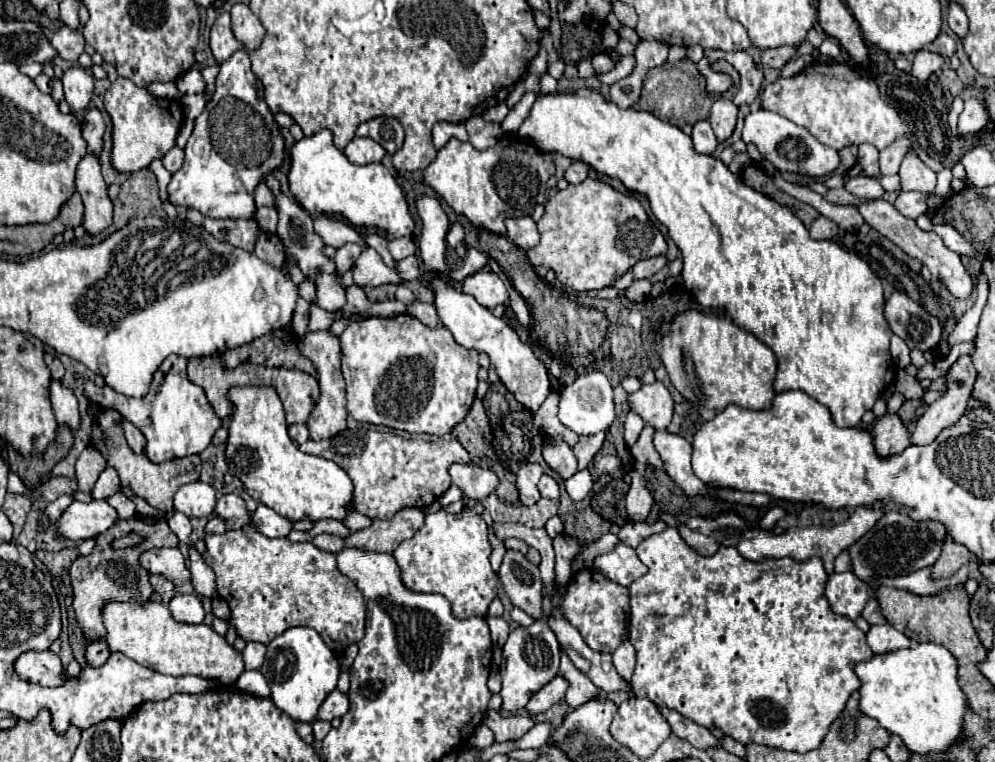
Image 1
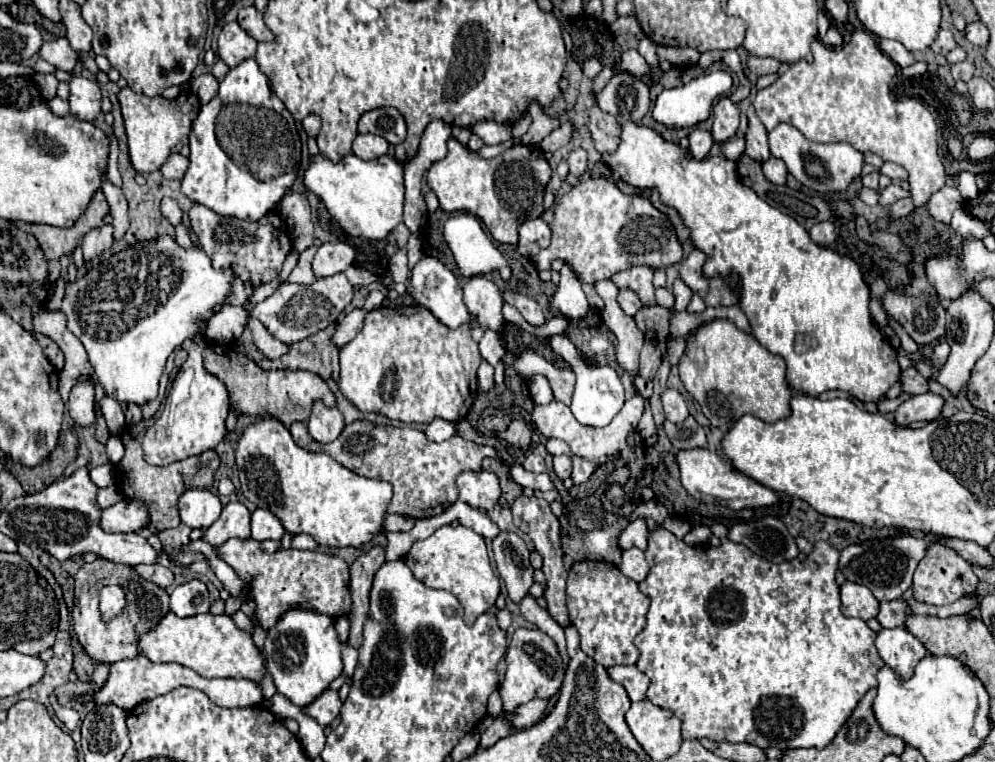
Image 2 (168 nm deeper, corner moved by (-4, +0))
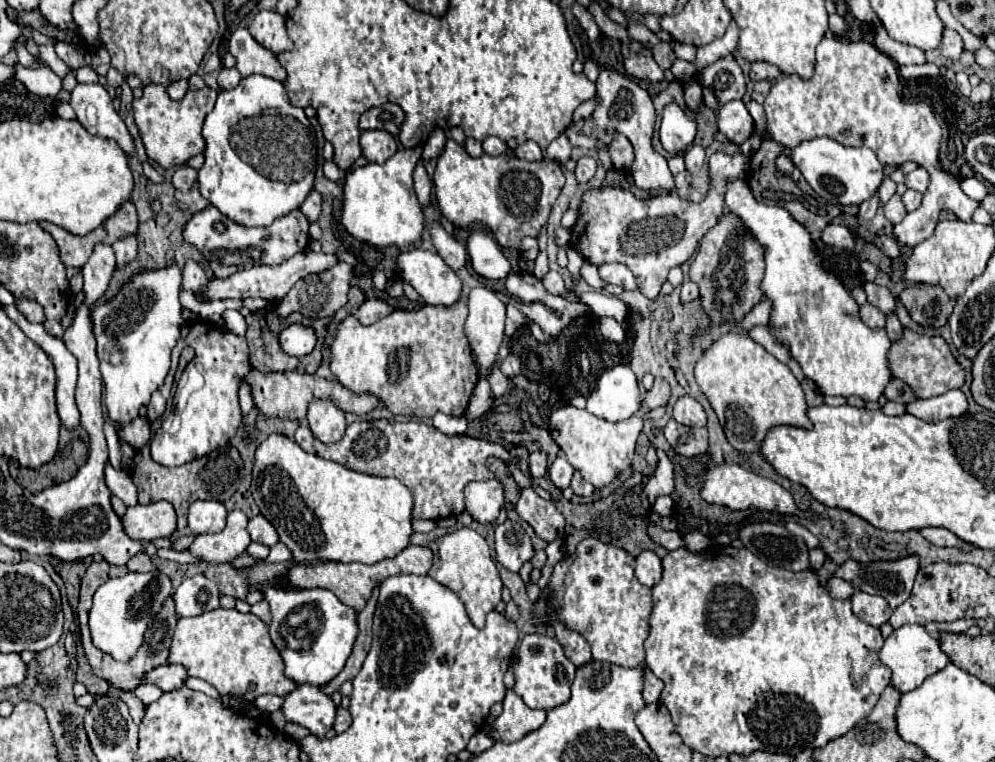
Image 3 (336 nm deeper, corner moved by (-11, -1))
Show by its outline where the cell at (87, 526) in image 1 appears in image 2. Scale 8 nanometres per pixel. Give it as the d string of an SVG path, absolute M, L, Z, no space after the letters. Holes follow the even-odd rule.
M124 498L118 504L102 510L102 530L104 532L136 532L148 522L146 506L140 500Z

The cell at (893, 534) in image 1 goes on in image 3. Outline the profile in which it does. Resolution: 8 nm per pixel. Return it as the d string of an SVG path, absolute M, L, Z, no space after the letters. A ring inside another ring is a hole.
M911 555L897 561L873 561L873 563L845 561L837 569L835 577L845 579L857 591L885 597L889 607L897 609L911 595L917 571L919 571L919 557Z

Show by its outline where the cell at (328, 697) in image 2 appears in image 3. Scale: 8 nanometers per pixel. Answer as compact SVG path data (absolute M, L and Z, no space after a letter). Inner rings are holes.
M299 685L285 697L283 703L285 721L307 727L313 735L325 737L335 721L335 703L313 685Z

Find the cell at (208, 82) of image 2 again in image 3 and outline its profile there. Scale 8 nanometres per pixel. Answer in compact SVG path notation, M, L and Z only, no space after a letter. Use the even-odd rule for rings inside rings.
M221 67L219 75L217 75L217 83L219 83L221 89L233 89L233 87L239 85L239 81L241 81L241 75L239 75L239 71L235 67L233 69Z

